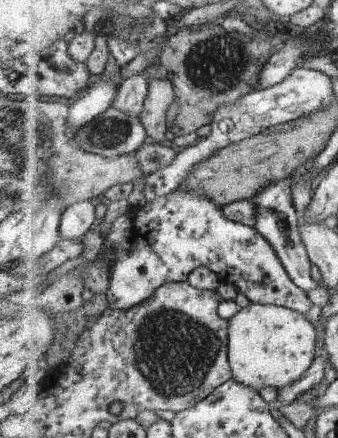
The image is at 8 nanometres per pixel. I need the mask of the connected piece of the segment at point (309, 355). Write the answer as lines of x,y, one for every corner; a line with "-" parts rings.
251,302
231,317
228,330
228,359
236,381
261,390
265,386
281,389
298,381
310,369
316,356
316,328
307,317
284,306

